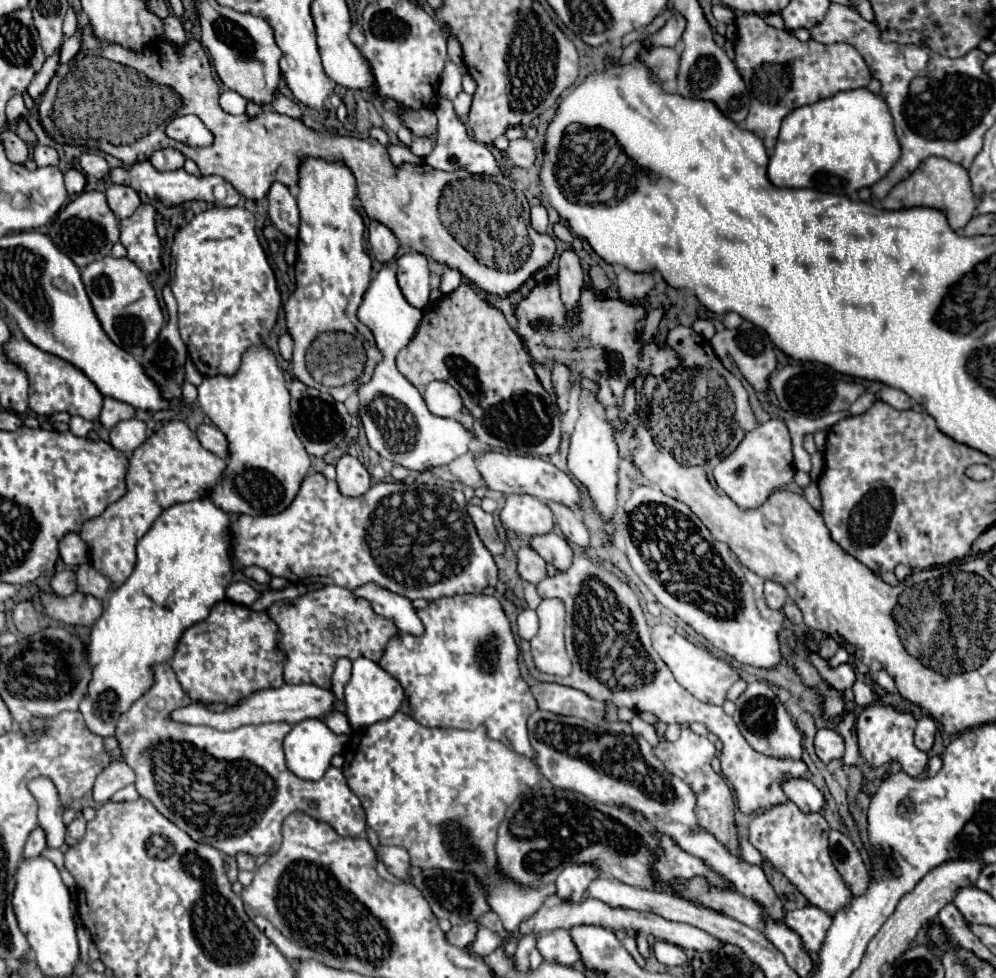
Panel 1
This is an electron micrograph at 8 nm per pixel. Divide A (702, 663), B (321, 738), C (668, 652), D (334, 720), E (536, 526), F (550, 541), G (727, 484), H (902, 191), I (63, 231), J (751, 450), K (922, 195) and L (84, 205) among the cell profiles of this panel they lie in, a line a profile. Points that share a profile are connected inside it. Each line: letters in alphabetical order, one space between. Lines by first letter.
A C
B
D
E
F
G J
H K
I L

